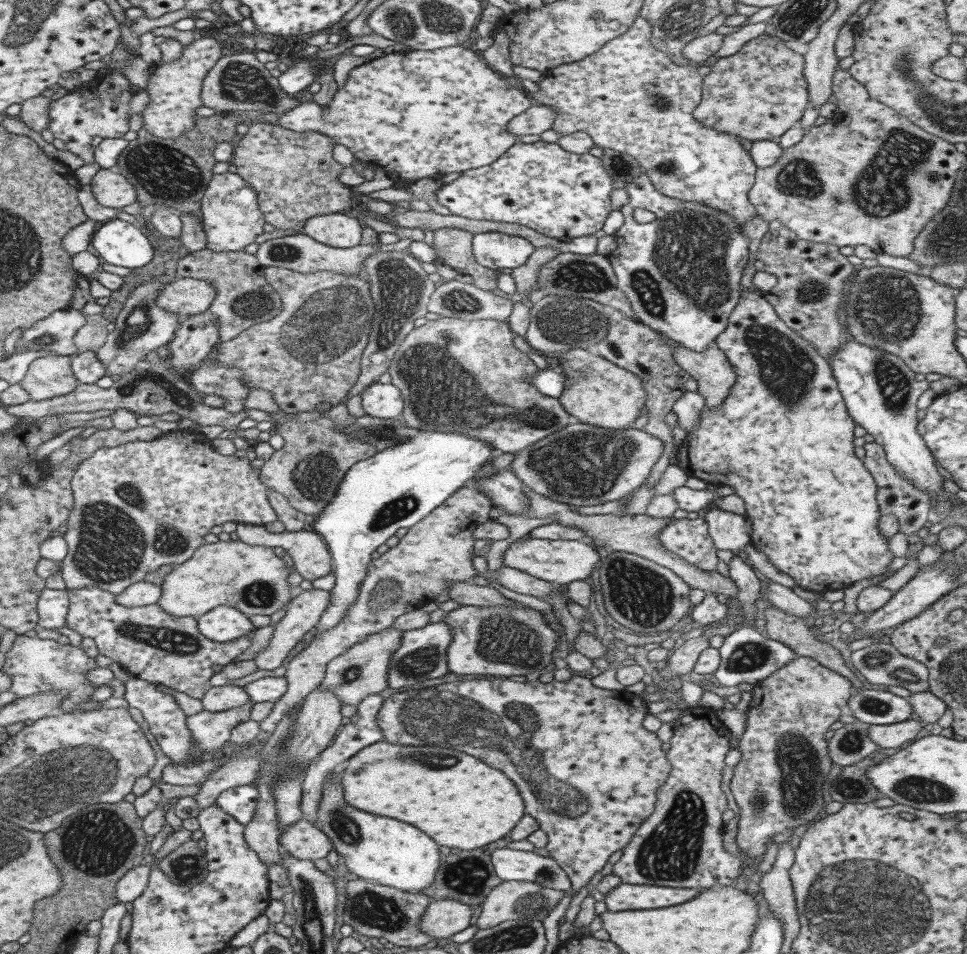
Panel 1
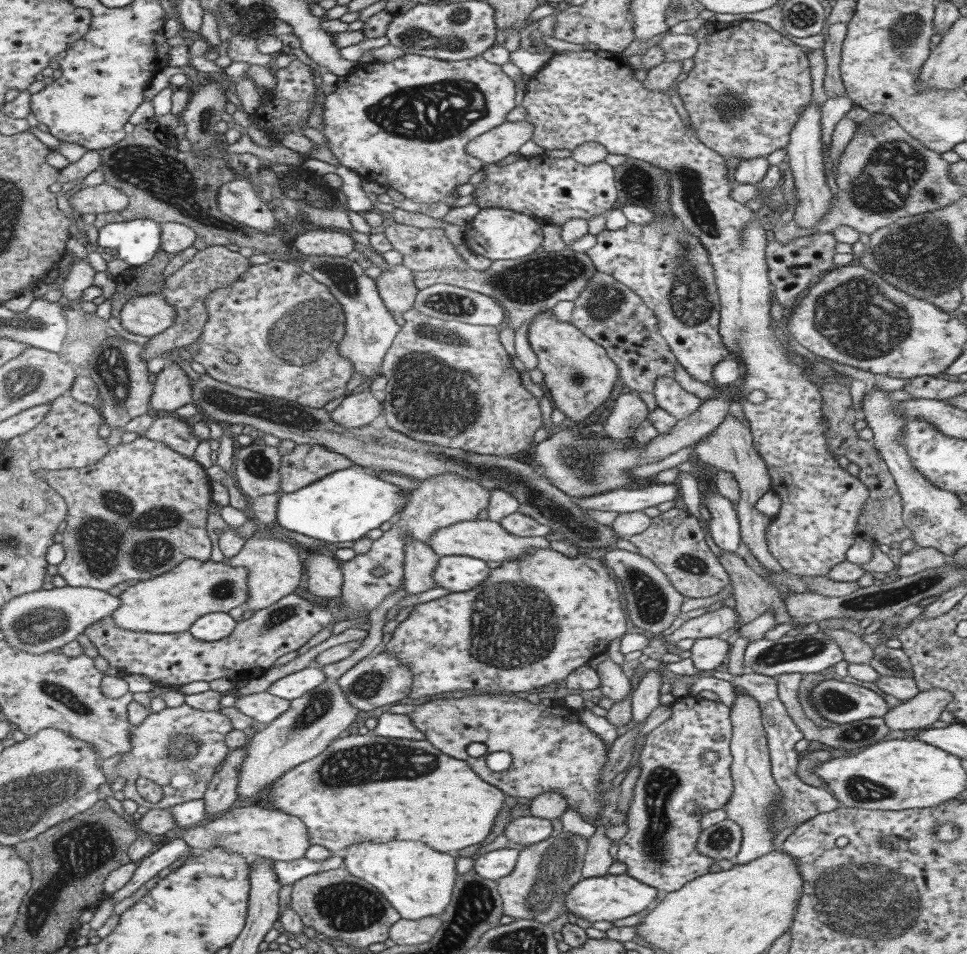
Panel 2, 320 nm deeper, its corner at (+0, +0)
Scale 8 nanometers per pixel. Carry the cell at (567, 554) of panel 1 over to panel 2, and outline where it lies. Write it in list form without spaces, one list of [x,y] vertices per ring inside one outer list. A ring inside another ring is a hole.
[[[467,520],[457,522],[447,528],[435,530],[435,534],[429,538],[429,548],[435,555],[441,556],[469,556],[476,560],[486,562],[515,562],[525,556],[525,552],[531,552],[531,548],[549,549],[548,537],[517,537],[503,531],[498,522],[491,520]]]

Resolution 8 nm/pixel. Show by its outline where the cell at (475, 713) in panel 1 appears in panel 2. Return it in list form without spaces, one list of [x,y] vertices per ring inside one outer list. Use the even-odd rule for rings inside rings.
[[[496,693],[486,695],[467,695],[461,698],[435,699],[414,707],[408,719],[418,731],[424,734],[424,739],[438,748],[443,754],[465,761],[470,769],[481,780],[487,780],[504,794],[518,798],[533,799],[543,792],[557,792],[566,799],[566,808],[575,808],[583,820],[591,823],[600,813],[603,802],[598,792],[599,770],[603,766],[610,747],[605,749],[603,742],[591,733],[576,714],[575,709],[551,703],[550,707],[533,704],[518,698],[513,693]],[[471,742],[485,744],[483,756],[471,757],[467,754],[467,746]],[[491,752],[508,752],[511,764],[506,770],[494,772],[485,765],[485,757]]]

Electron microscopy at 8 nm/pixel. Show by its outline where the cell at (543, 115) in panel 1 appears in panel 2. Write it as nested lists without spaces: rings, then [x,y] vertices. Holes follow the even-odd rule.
[[[526,119],[519,122],[503,122],[472,138],[464,151],[481,160],[482,166],[497,163],[508,154],[516,153],[521,144],[531,138],[532,126]]]

